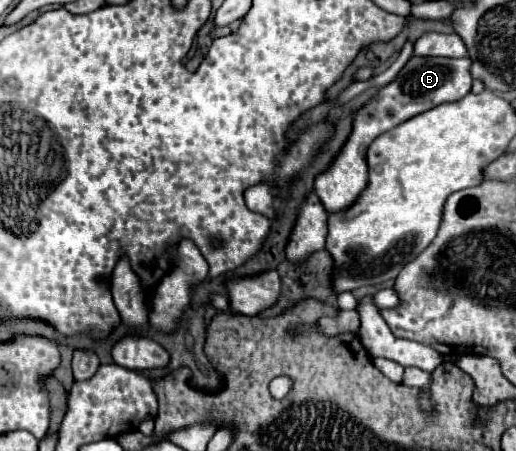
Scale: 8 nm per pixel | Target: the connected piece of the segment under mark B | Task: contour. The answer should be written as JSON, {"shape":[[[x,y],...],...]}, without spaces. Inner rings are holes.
{"shape":[[[411,57],[409,63],[401,69],[397,79],[385,85],[371,101],[365,105],[353,123],[353,133],[339,157],[333,161],[325,173],[318,175],[314,185],[317,197],[321,199],[327,213],[339,213],[349,209],[357,195],[367,187],[367,149],[369,145],[383,135],[385,131],[401,125],[403,121],[425,113],[441,103],[459,101],[471,91],[471,59],[445,59],[445,57]]]}

